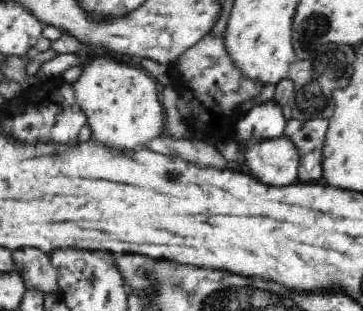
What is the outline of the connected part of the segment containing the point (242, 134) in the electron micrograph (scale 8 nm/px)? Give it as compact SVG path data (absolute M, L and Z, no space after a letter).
M273 99L252 108L244 118L235 122L235 141L242 145L251 138L269 140L285 135L287 119L283 113L284 108Z

